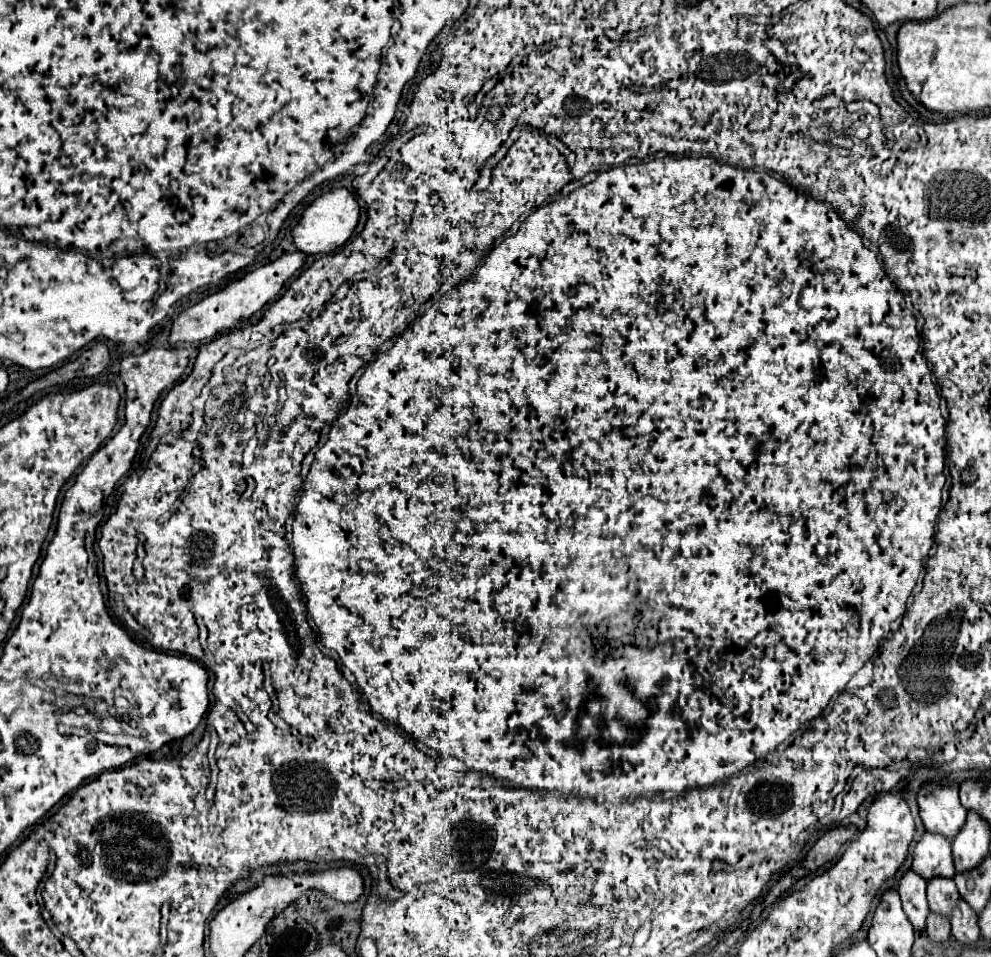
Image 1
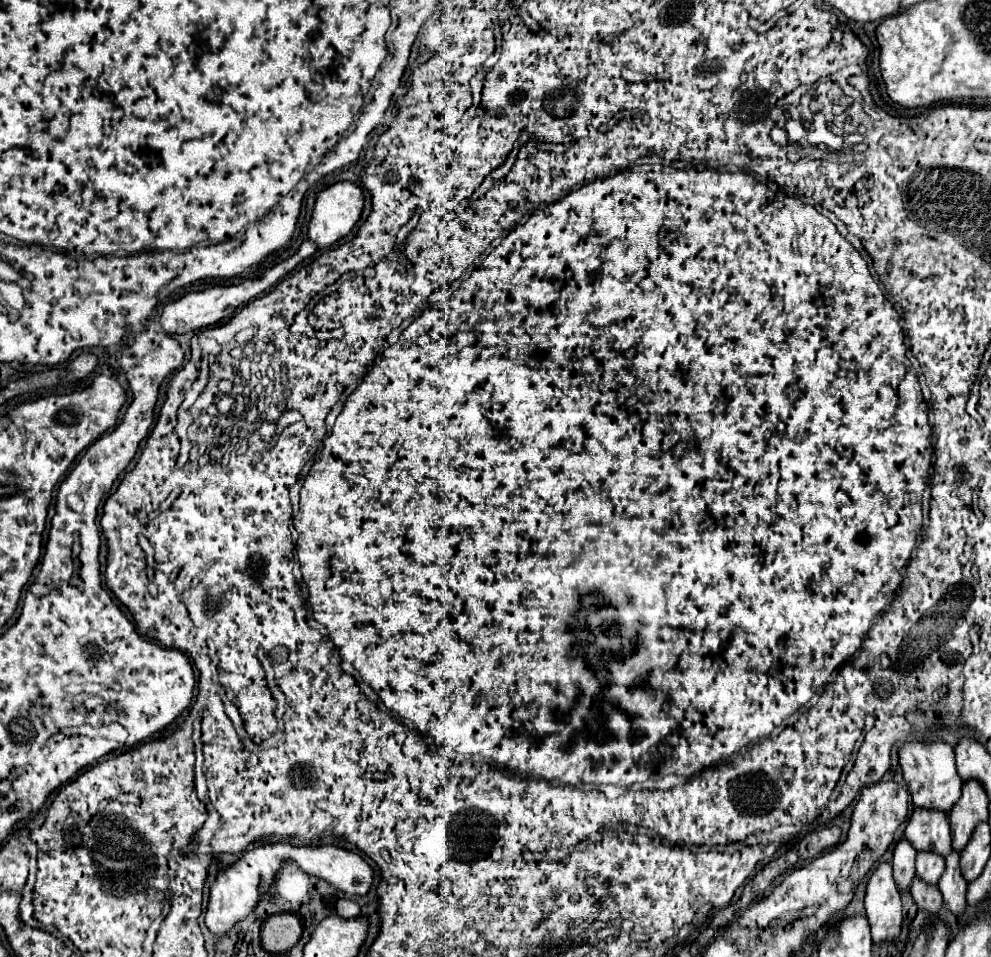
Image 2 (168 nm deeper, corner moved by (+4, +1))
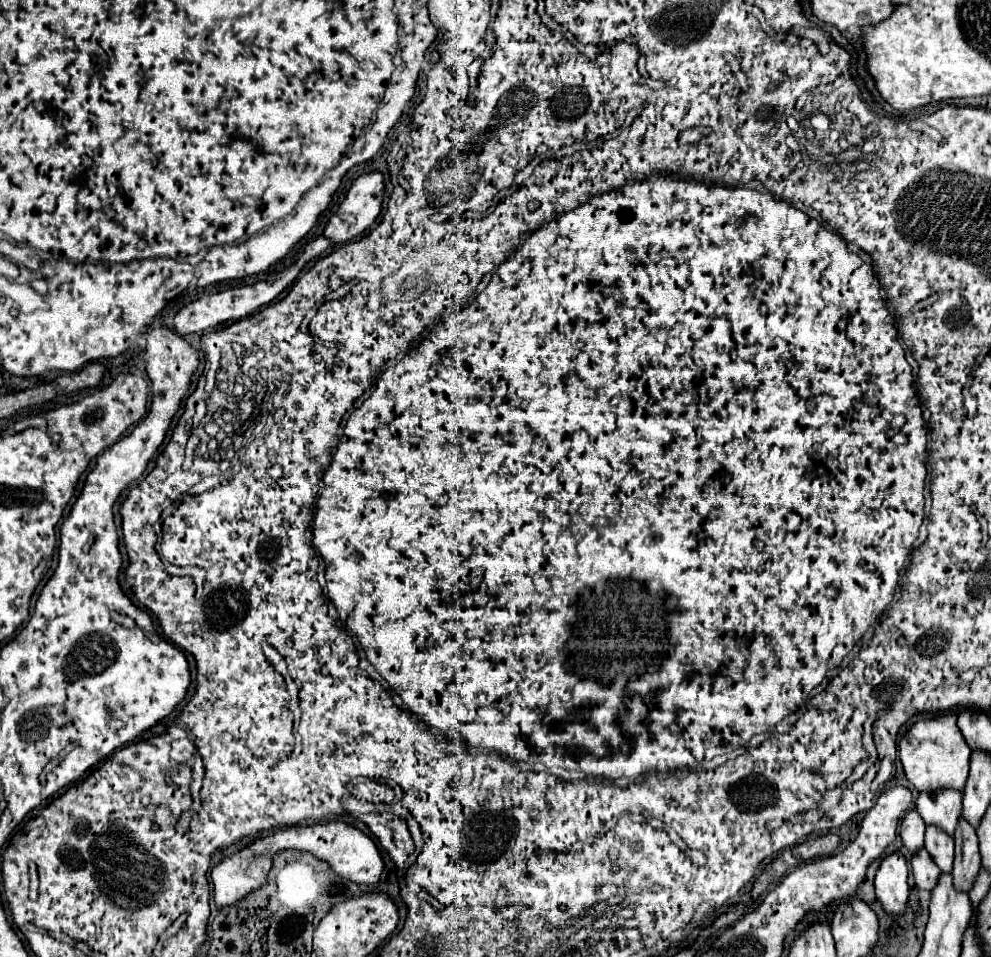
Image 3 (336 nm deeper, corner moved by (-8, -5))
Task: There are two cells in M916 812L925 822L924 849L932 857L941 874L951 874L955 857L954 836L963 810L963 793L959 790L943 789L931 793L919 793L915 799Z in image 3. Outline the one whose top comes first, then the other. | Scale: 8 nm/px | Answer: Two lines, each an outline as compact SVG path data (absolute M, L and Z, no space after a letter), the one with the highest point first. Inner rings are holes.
M951 789L919 793L915 799L915 809L926 827L939 827L954 839L963 810L963 793Z
M926 827L924 849L928 851L941 874L951 874L955 857L955 843L948 834L945 834L939 827Z

